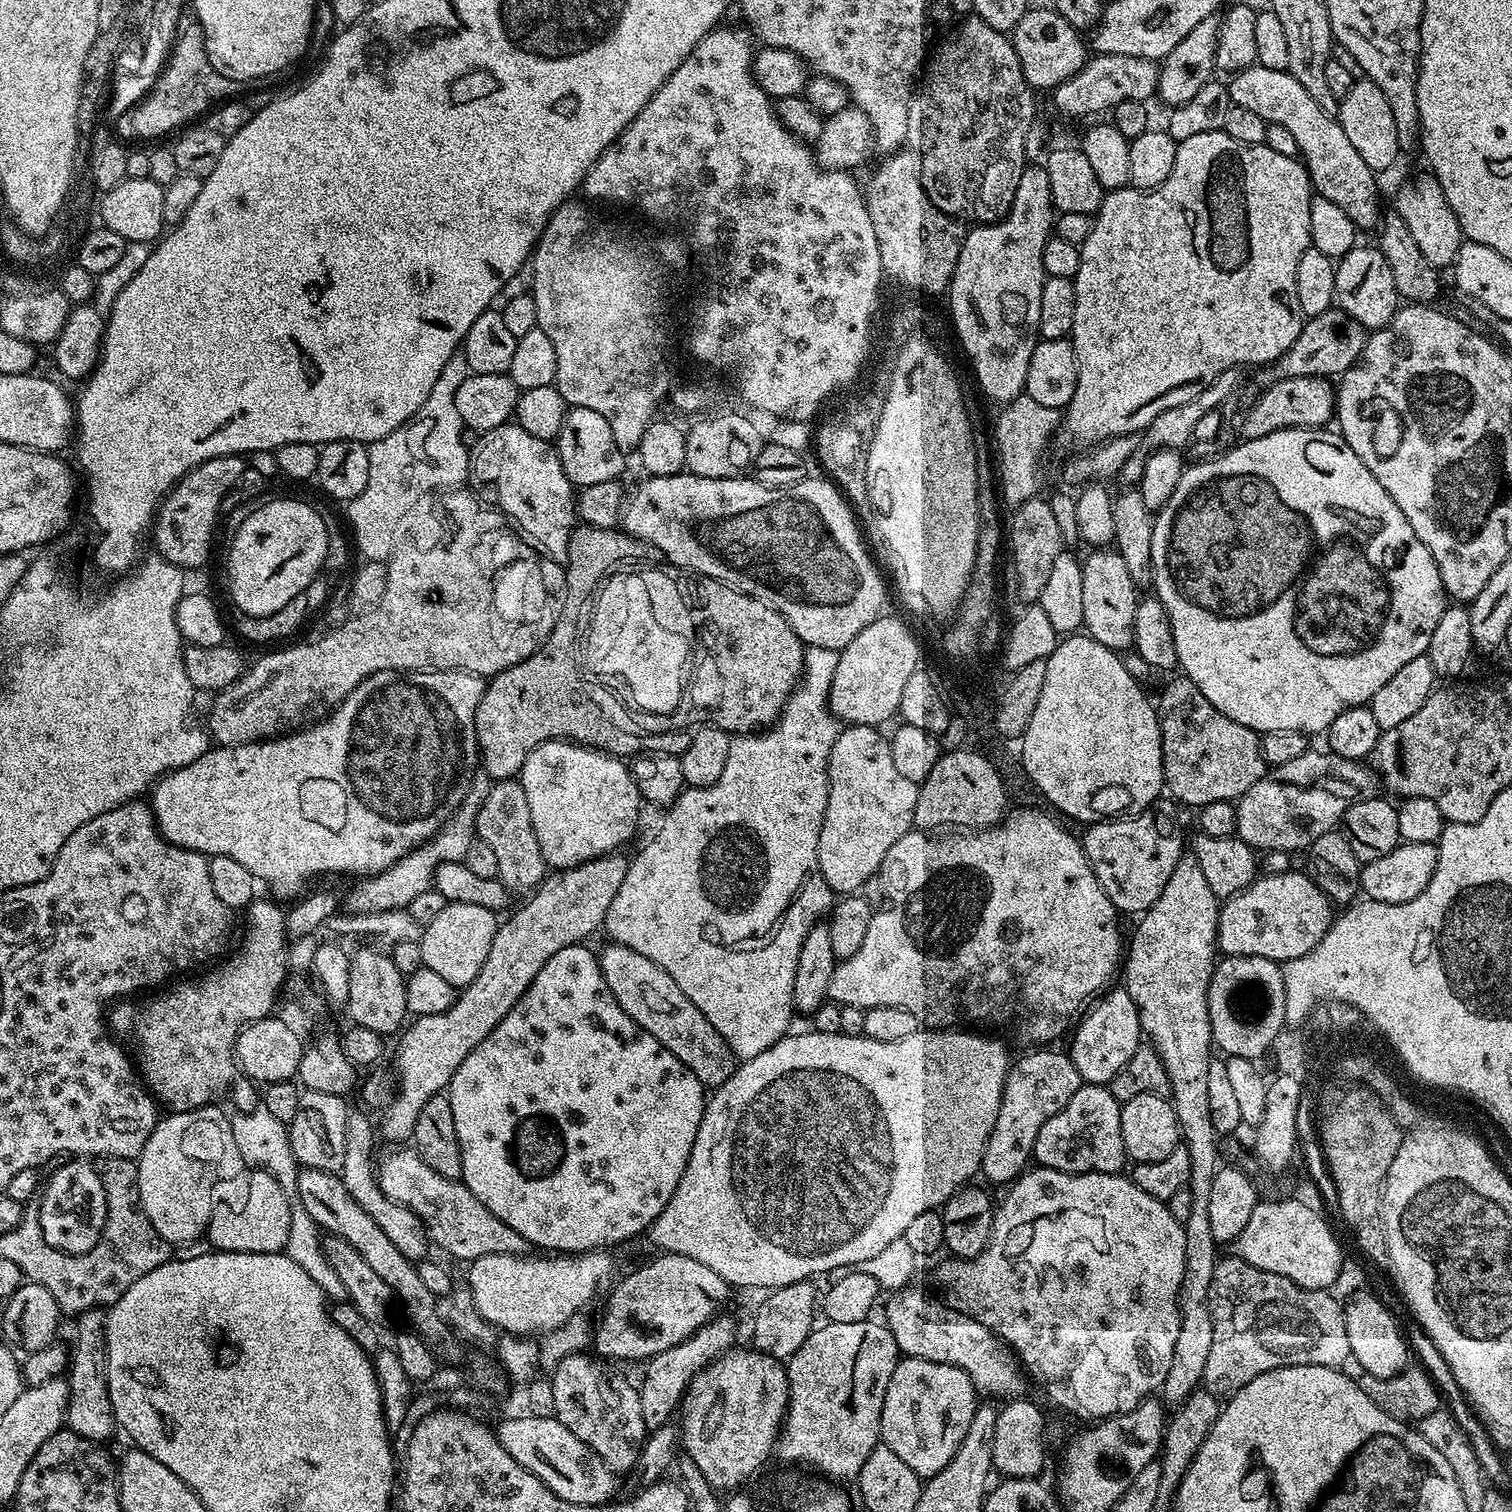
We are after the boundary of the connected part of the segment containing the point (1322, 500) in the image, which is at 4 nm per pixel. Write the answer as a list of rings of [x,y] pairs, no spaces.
[[[1327,427],[1278,430],[1274,434],[1266,434],[1262,438],[1244,440],[1240,442],[1237,448],[1230,449],[1225,456],[1220,454],[1211,460],[1193,463],[1191,466],[1185,467],[1174,494],[1170,494],[1170,502],[1166,502],[1166,506],[1160,509],[1158,513],[1159,523],[1161,520],[1164,524],[1172,524],[1172,529],[1168,532],[1168,544],[1164,541],[1164,538],[1160,538],[1157,539],[1152,549],[1154,596],[1155,599],[1162,602],[1166,614],[1170,618],[1170,626],[1174,634],[1174,646],[1178,650],[1178,665],[1182,669],[1183,675],[1193,680],[1202,694],[1210,700],[1222,715],[1233,719],[1234,722],[1241,723],[1242,726],[1252,728],[1253,731],[1259,734],[1270,730],[1298,730],[1305,734],[1313,734],[1312,732],[1327,733],[1330,722],[1334,722],[1334,718],[1338,718],[1338,714],[1342,714],[1342,710],[1367,705],[1374,698],[1374,694],[1378,694],[1378,690],[1382,690],[1382,686],[1386,686],[1386,682],[1390,682],[1390,678],[1394,678],[1394,674],[1398,674],[1398,670],[1402,670],[1402,666],[1406,666],[1406,662],[1414,662],[1414,658],[1427,653],[1430,646],[1430,634],[1434,634],[1434,626],[1438,626],[1438,618],[1442,618],[1446,607],[1446,593],[1442,586],[1442,578],[1438,574],[1438,566],[1434,562],[1430,550],[1426,550],[1426,546],[1418,538],[1418,534],[1414,534],[1410,522],[1406,522],[1406,514],[1402,514],[1402,510],[1398,510],[1394,498],[1390,498],[1390,494],[1386,490],[1382,490],[1382,482],[1378,478],[1374,478],[1374,474],[1370,474],[1370,470],[1366,470],[1362,458],[1358,458],[1358,454],[1354,454],[1354,450],[1350,450],[1350,446],[1339,431],[1328,431]]]

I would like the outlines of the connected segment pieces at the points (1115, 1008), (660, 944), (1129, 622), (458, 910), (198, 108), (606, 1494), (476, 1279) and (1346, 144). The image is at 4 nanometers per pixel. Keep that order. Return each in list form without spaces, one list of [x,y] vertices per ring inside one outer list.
[[[1123,986],[1107,992],[1095,1001],[1096,1009],[1088,1017],[1085,1015],[1071,1033],[1072,1061],[1081,1081],[1090,1084],[1107,1085],[1114,1078],[1114,1074],[1118,1074],[1118,1070],[1122,1070],[1122,1066],[1126,1066],[1126,1062],[1130,1062],[1130,1058],[1142,1046],[1140,1015],[1134,1006],[1134,998],[1130,998],[1128,989]]]
[[[809,647],[804,654],[804,675],[778,723],[759,734],[736,734],[730,742],[730,754],[726,758],[726,766],[722,769],[722,778],[709,788],[685,787],[679,798],[663,813],[664,821],[660,829],[652,836],[652,841],[637,854],[624,869],[624,877],[618,886],[618,894],[614,894],[614,902],[610,902],[610,910],[606,914],[603,927],[608,928],[615,943],[626,946],[630,950],[638,950],[645,958],[650,958],[674,982],[678,982],[678,990],[702,1010],[706,1022],[722,1034],[722,1038],[736,1055],[737,1061],[743,1062],[762,1054],[762,1050],[770,1050],[774,1042],[789,1035],[794,1017],[792,995],[794,994],[794,970],[798,970],[798,954],[802,942],[806,942],[806,934],[815,924],[825,919],[826,913],[834,903],[834,893],[829,888],[826,878],[818,862],[818,838],[822,830],[822,822],[828,805],[828,759],[830,750],[842,731],[841,721],[832,711],[828,695],[834,682],[834,670],[838,666],[840,652],[835,648]]]
[[[1096,550],[1082,564],[1082,614],[1087,635],[1094,637],[1102,646],[1113,650],[1131,649],[1136,643],[1134,618],[1138,603],[1138,589],[1115,550]]]
[[[445,903],[443,907],[441,912],[433,914],[424,933],[419,933],[422,965],[434,970],[434,974],[441,978],[446,978],[453,988],[463,990],[470,982],[474,982],[478,970],[482,970],[482,962],[486,962],[486,954],[490,954],[490,942],[494,942],[498,916],[486,910],[486,906]]]
[[[184,10],[178,18],[175,43],[167,55],[167,61],[152,88],[139,102],[142,110],[135,121],[136,128],[143,132],[140,140],[152,142],[155,136],[164,136],[172,131],[175,133],[191,125],[195,116],[203,117],[210,106],[227,101],[235,93],[232,92],[235,88],[238,88],[237,81],[218,74],[218,70],[210,66],[210,58],[204,49],[202,22],[195,11]]]
[[[551,1415],[503,1419],[496,1433],[502,1446],[524,1469],[530,1470],[555,1496],[575,1505],[609,1503],[616,1490],[615,1471],[592,1447],[571,1433]]]
[[[603,1251],[556,1254],[553,1260],[528,1260],[490,1254],[467,1265],[466,1279],[485,1321],[510,1334],[542,1334],[579,1313],[596,1292],[596,1283],[608,1272]]]
[[[1253,66],[1235,73],[1227,81],[1227,86],[1233,104],[1254,110],[1254,114],[1261,116],[1264,121],[1286,126],[1286,130],[1294,134],[1296,151],[1308,170],[1315,195],[1330,198],[1334,206],[1339,206],[1346,213],[1346,218],[1353,220],[1357,229],[1375,229],[1381,223],[1382,207],[1380,196],[1376,193],[1377,173],[1366,166],[1358,150],[1354,150],[1339,119],[1333,113],[1322,110],[1322,106],[1318,106],[1318,102],[1306,94],[1302,82],[1295,80],[1288,71]]]

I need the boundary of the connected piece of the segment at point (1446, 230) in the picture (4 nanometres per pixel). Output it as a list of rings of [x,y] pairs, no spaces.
[[[1423,171],[1410,177],[1397,190],[1394,211],[1402,218],[1402,222],[1406,222],[1407,229],[1418,242],[1418,248],[1426,260],[1437,268],[1443,268],[1457,259],[1464,235],[1450,202],[1446,202],[1446,194],[1442,194],[1438,178],[1431,171]]]

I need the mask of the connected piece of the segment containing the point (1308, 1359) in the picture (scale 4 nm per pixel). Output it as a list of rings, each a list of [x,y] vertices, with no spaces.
[[[1235,1254],[1217,1259],[1214,1278],[1210,1282],[1210,1314],[1214,1322],[1214,1343],[1210,1345],[1210,1358],[1202,1381],[1203,1391],[1218,1398],[1233,1396],[1246,1382],[1254,1382],[1258,1374],[1273,1372],[1290,1366],[1326,1366],[1339,1369],[1349,1363],[1352,1351],[1350,1338],[1346,1338],[1344,1304],[1332,1297],[1328,1290],[1300,1288],[1290,1278],[1258,1270],[1250,1262]]]

